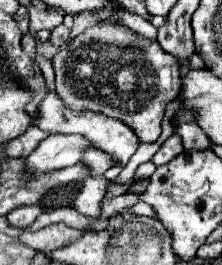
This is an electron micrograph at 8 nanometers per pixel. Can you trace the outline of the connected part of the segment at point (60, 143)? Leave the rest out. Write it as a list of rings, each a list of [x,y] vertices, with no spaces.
[[[54,133],[54,135],[48,135],[48,139],[44,139],[32,155],[26,157],[26,167],[32,173],[70,167],[70,165],[76,165],[82,159],[84,151],[88,151],[90,147],[94,145],[78,133],[74,135]]]

